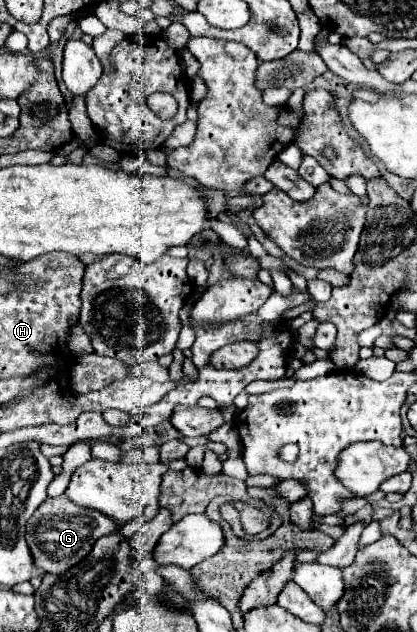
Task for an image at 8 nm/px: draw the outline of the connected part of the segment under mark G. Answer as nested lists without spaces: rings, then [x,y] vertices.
[[[65,494],[57,496],[57,498],[47,498],[37,510],[35,514],[29,518],[27,522],[27,544],[33,556],[33,562],[37,564],[37,568],[45,570],[47,574],[65,574],[71,566],[75,566],[77,562],[81,562],[93,548],[93,544],[113,532],[117,528],[117,524],[97,512],[97,510],[89,510],[89,508],[81,508],[77,504],[73,504]]]

